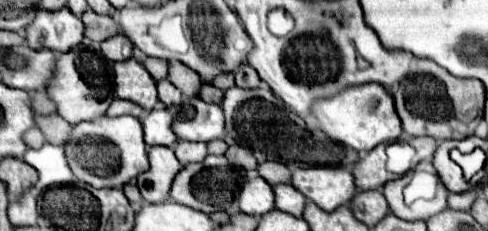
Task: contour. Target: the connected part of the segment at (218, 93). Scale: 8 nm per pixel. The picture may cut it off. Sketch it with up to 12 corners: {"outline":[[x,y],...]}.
{"outline":[[201,84],[199,96],[205,102],[221,104],[223,90]]}

